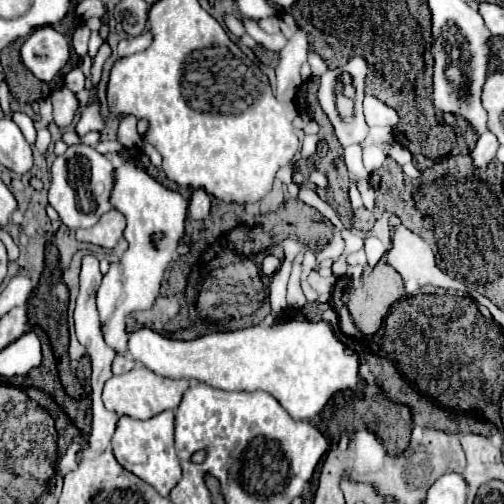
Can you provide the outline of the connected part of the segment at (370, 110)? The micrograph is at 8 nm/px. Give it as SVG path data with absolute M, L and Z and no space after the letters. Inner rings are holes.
M372 94L364 98L364 116L368 126L396 126L398 122L398 114Z

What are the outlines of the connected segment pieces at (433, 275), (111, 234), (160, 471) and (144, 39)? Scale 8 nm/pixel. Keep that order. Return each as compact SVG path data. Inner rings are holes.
M404 224L392 232L392 248L384 254L384 260L402 276L406 294L416 294L418 288L432 284L440 288L464 288L458 280L450 278L436 266L436 258L430 244Z
M112 208L92 228L76 230L76 238L80 242L90 242L90 244L96 244L96 246L112 250L118 244L118 240L122 238L124 226L126 226L124 214L118 212L116 208Z
M164 410L162 414L150 420L134 420L134 418L122 416L112 436L112 448L116 452L116 460L126 470L136 474L144 482L148 482L162 496L168 496L182 476L180 464L174 452L174 412L172 410Z
M142 32L140 36L132 36L132 38L124 38L118 44L118 56L130 56L136 52L146 50L152 44L152 32Z

